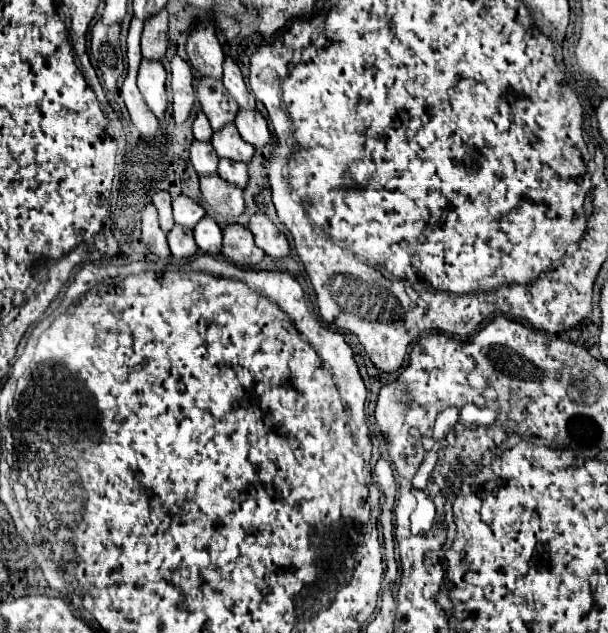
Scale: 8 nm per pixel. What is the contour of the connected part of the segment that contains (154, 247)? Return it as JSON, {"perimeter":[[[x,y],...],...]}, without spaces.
{"perimeter":[[[147,204],[143,210],[143,242],[149,246],[149,250],[161,258],[169,258],[169,246],[167,246],[167,234],[159,226],[157,208],[153,204]]]}

